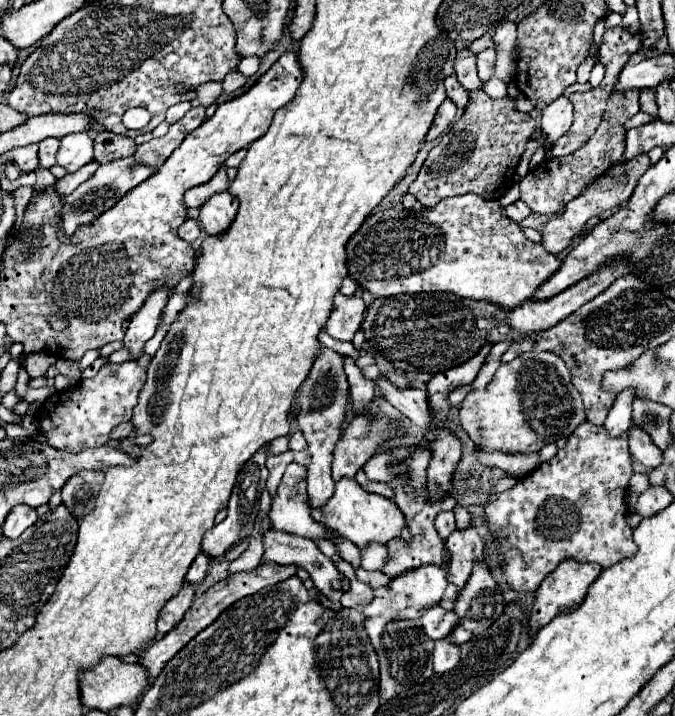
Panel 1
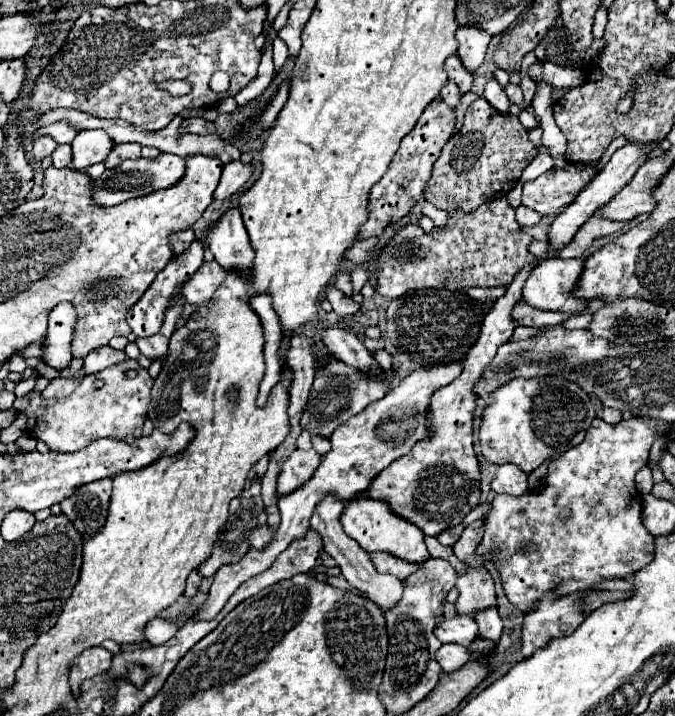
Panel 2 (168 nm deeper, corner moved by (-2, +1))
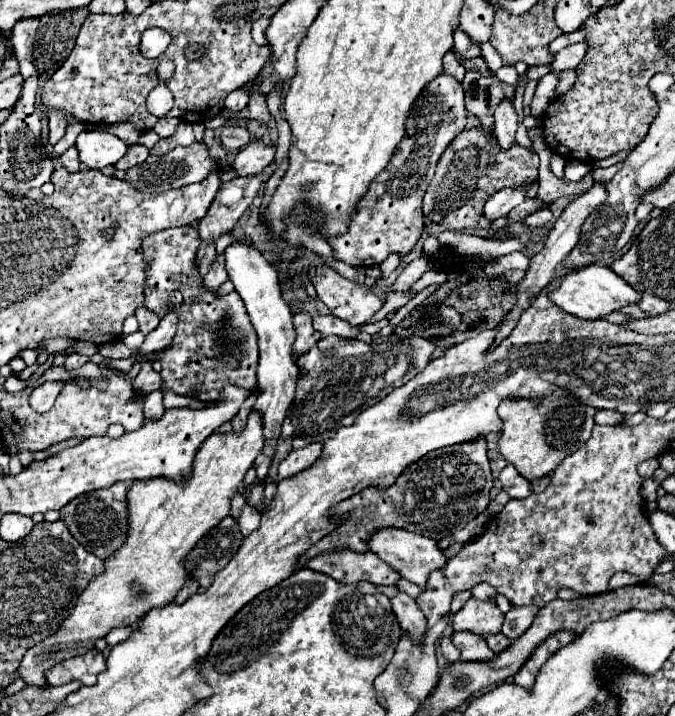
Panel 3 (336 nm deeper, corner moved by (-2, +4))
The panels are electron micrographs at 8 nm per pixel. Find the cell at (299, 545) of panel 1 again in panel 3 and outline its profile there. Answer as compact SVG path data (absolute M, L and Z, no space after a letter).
M245 506L239 516L239 528L243 536L249 536L251 532L255 532L259 528L259 520L261 520L261 512L253 506Z

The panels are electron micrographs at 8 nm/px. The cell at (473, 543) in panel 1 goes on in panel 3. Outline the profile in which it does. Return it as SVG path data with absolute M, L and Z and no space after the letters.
M469 598L465 606L453 616L455 630L469 630L481 636L499 632L501 624L503 624L503 612L495 604L495 600Z

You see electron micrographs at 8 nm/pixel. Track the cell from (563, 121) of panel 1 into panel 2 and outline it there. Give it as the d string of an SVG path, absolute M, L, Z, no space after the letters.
M541 147L539 149L539 155L529 163L529 167L521 173L521 183L527 183L527 181L533 181L533 179L537 179L541 173L545 173L547 169L551 169L551 167L555 167L555 161L553 161L553 157L549 157L549 151L545 149L545 147Z

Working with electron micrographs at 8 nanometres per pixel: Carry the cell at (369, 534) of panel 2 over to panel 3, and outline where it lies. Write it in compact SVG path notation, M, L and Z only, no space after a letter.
M379 528L379 532L375 532L375 536L371 536L371 544L369 550L375 552L381 560L385 560L387 564L391 564L405 580L415 582L417 586L425 586L427 576L437 570L443 568L447 558L441 552L441 548L437 546L435 540L427 538L427 536L419 536L415 532L407 532L403 528Z

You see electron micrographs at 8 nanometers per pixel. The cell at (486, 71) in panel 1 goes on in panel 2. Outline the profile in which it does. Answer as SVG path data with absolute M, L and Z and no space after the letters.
M489 79L483 97L487 99L487 103L489 103L497 113L503 113L503 115L509 113L509 99L507 99L503 87L501 87L495 79Z

